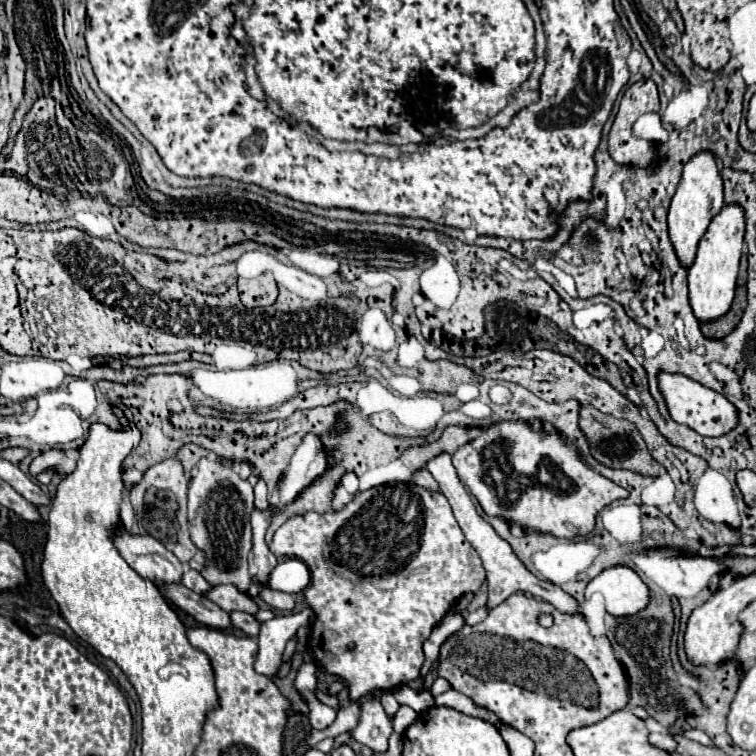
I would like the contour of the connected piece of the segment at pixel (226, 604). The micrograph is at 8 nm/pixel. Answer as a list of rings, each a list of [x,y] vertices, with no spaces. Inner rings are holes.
[[[231,584],[215,586],[215,588],[211,588],[211,592],[205,592],[203,596],[209,598],[211,602],[215,602],[225,612],[233,612],[233,610],[241,610],[241,612],[247,612],[247,614],[255,614],[257,612],[257,604],[253,602],[253,598],[247,596],[247,594],[241,594]]]

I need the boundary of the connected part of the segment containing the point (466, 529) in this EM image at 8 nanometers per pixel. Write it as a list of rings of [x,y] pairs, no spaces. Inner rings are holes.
[[[441,454],[441,456],[433,458],[433,460],[427,464],[427,470],[429,470],[429,472],[433,474],[433,478],[439,482],[441,492],[443,492],[443,496],[449,500],[449,504],[451,504],[451,508],[453,508],[453,514],[455,514],[455,518],[457,518],[457,522],[459,522],[459,526],[461,526],[465,538],[471,542],[471,546],[477,550],[477,554],[479,554],[481,560],[483,560],[483,568],[485,568],[485,572],[487,572],[487,584],[489,584],[489,598],[487,598],[487,602],[485,602],[485,608],[487,608],[487,610],[497,608],[507,596],[511,596],[511,594],[515,594],[515,592],[529,592],[529,594],[539,596],[539,598],[543,598],[545,602],[553,604],[553,606],[555,606],[557,610],[561,610],[561,612],[579,614],[579,606],[577,606],[577,602],[575,602],[569,594],[565,594],[559,586],[555,586],[555,584],[551,584],[551,582],[539,580],[537,576],[533,576],[533,574],[521,564],[521,560],[511,552],[511,546],[493,530],[493,526],[487,524],[487,522],[477,514],[475,504],[471,502],[471,498],[469,498],[469,494],[467,494],[467,488],[461,484],[461,480],[459,480],[459,476],[457,476],[457,470],[455,470],[455,466],[453,466],[449,454]]]

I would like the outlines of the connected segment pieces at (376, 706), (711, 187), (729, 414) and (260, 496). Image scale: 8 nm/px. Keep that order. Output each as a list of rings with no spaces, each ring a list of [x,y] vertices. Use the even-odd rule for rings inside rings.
[[[367,700],[361,704],[361,716],[353,730],[349,730],[351,738],[363,746],[369,746],[375,752],[387,750],[387,740],[391,736],[391,720],[385,714],[379,700]]]
[[[701,152],[693,156],[685,168],[679,182],[679,188],[671,200],[669,206],[669,240],[675,248],[677,260],[683,268],[689,268],[695,260],[697,244],[703,238],[703,232],[707,232],[707,224],[719,214],[719,208],[723,208],[723,182],[719,174],[719,166],[709,152]]]
[[[659,372],[657,382],[659,382],[659,392],[665,398],[667,410],[675,422],[693,428],[701,436],[723,436],[731,428],[737,426],[737,410],[723,394],[717,394],[711,388],[701,386],[699,382],[683,376],[683,374]]]
[[[263,480],[257,482],[255,486],[255,508],[257,510],[265,510],[269,504],[267,504],[267,486]]]

